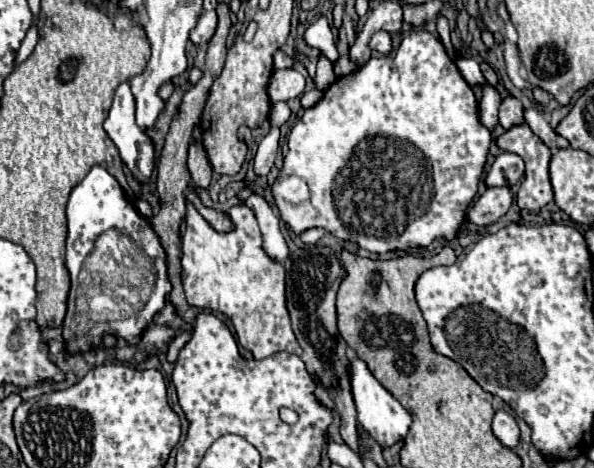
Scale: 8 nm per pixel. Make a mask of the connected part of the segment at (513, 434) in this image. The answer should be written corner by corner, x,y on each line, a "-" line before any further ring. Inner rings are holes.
497,410
493,418
493,434
507,446
515,448
519,444
519,426
511,414
505,410

